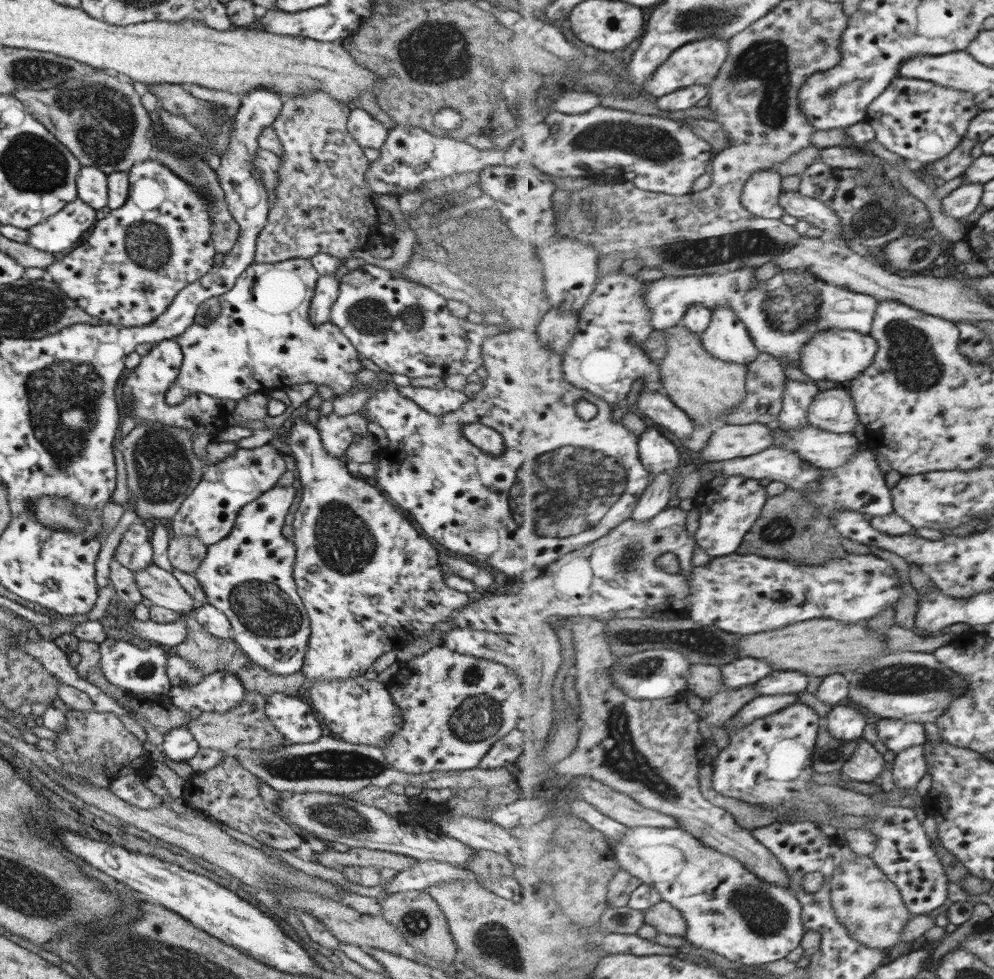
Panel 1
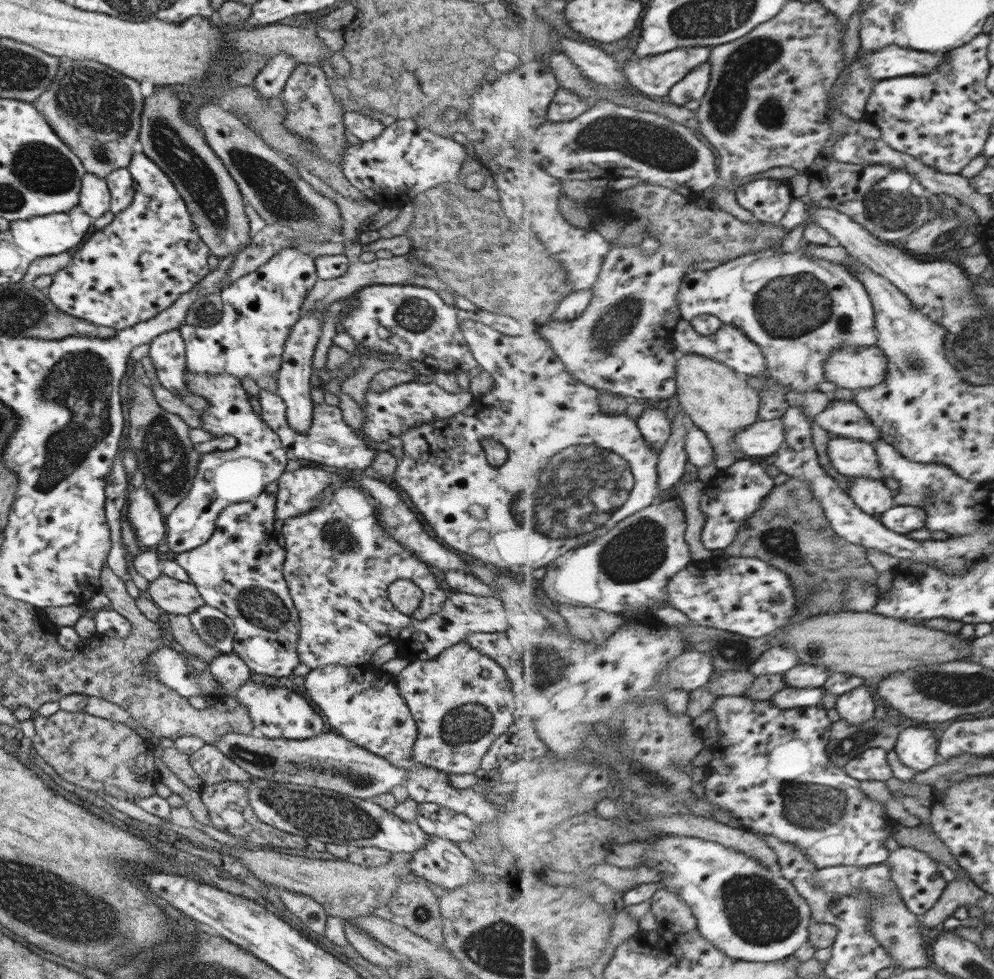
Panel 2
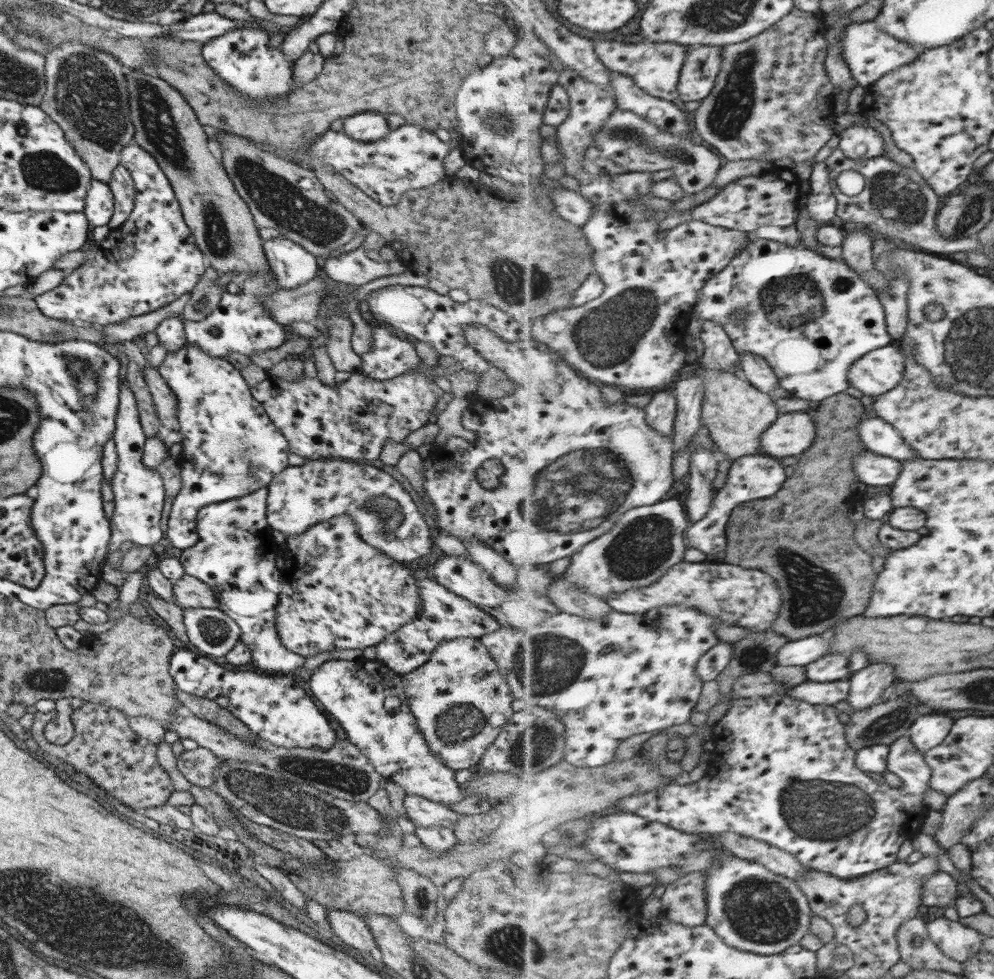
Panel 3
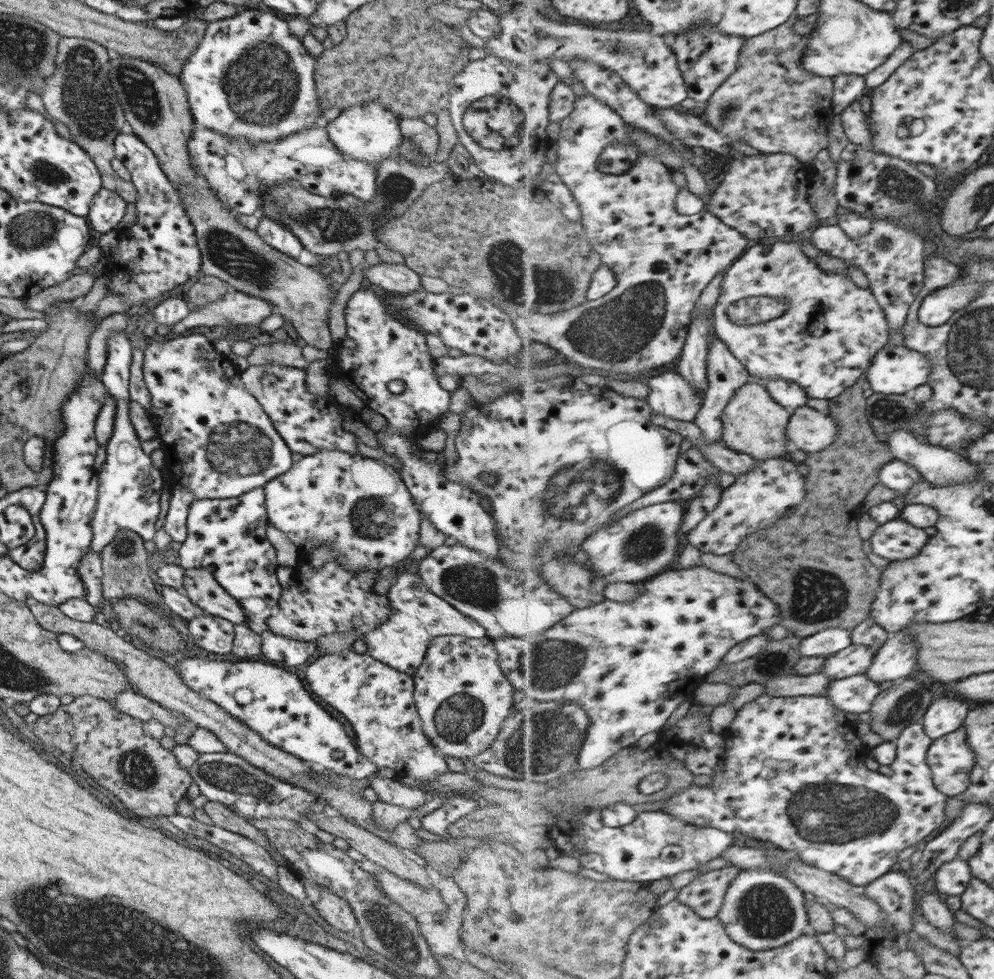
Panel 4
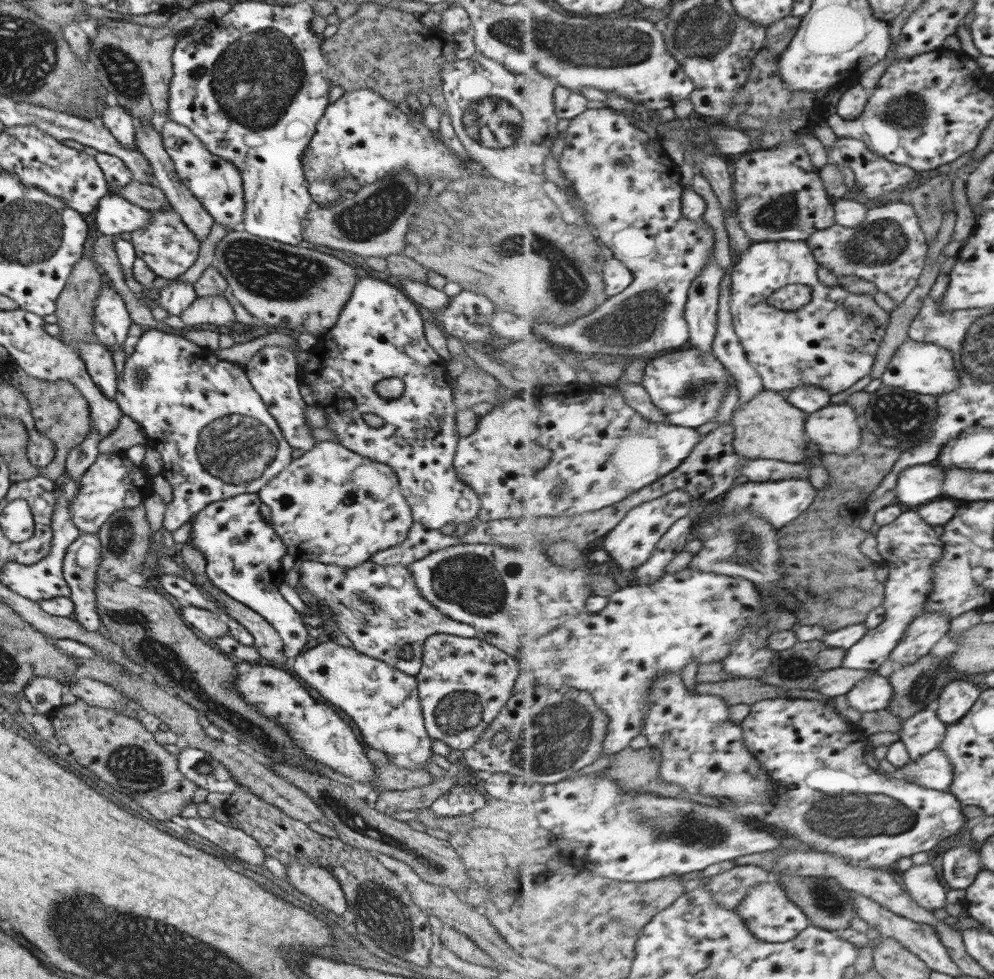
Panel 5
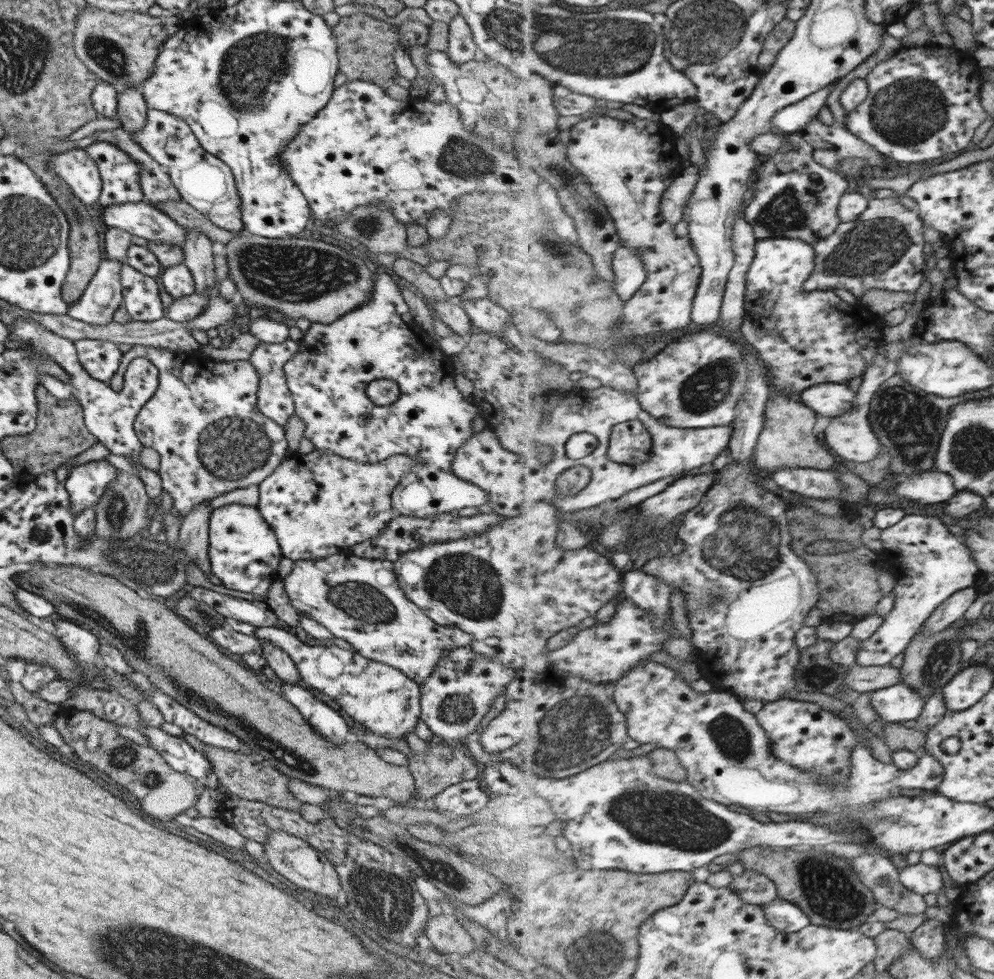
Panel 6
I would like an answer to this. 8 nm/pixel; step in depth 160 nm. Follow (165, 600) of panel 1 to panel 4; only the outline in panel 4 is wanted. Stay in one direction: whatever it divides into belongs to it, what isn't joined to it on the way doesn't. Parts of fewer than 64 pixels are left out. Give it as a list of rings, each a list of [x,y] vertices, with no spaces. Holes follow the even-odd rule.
[[[199,567],[183,569],[182,585],[191,604],[207,615],[224,618],[234,625],[246,626],[246,616],[237,601],[215,582],[208,570]]]

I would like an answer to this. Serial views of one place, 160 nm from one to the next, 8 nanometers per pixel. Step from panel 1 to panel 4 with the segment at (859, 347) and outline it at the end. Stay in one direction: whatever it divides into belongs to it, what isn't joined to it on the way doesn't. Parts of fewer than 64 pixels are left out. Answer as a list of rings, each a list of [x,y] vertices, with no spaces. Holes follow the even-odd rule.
[[[886,345],[874,356],[867,372],[867,382],[874,393],[887,394],[911,394],[918,386],[927,385],[933,374],[931,361],[926,353],[917,352],[900,346]]]

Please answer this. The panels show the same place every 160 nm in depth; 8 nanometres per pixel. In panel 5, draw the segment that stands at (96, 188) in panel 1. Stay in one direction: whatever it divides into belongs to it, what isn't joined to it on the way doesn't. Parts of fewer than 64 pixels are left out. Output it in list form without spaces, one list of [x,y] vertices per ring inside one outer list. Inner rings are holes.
[[[109,192],[99,199],[93,214],[95,228],[105,236],[136,231],[143,228],[149,219],[149,211]]]

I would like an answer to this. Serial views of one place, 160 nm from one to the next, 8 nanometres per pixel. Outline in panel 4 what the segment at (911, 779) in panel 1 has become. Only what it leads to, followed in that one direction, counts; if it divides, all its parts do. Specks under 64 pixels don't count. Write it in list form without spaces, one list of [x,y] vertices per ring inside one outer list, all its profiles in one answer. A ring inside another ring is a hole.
[[[945,694],[935,699],[924,714],[922,723],[925,732],[937,740],[942,736],[955,732],[964,726],[973,704],[957,700],[958,695]]]

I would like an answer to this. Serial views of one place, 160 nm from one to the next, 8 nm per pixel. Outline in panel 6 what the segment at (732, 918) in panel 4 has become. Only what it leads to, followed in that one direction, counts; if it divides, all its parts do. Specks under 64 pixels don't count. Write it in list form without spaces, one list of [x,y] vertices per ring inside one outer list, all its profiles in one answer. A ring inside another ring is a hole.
[[[781,897],[773,899],[769,904],[764,904],[763,907],[768,923],[788,936],[793,932],[802,931],[812,923],[810,916],[807,916],[799,905]]]

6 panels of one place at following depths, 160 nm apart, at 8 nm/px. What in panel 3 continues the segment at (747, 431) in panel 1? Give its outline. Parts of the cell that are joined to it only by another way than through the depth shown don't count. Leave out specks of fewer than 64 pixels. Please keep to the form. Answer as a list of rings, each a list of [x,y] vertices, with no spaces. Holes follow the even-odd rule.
[[[791,412],[781,415],[764,433],[761,441],[763,454],[779,460],[801,457],[817,440],[818,428],[810,412]]]

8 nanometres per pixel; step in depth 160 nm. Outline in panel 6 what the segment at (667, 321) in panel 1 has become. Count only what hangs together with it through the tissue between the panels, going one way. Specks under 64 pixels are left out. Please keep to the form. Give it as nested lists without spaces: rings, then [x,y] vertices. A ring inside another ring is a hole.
[[[795,237],[787,238],[765,238],[758,239],[756,247],[756,255],[754,262],[751,263],[749,270],[746,274],[746,319],[747,322],[741,326],[741,334],[746,344],[758,353],[764,364],[766,365],[766,374],[770,379],[771,387],[776,392],[787,393],[788,395],[797,396],[803,391],[807,391],[807,388],[815,387],[817,384],[825,383],[837,383],[847,385],[851,383],[853,378],[859,378],[865,375],[865,371],[870,367],[870,364],[874,362],[875,357],[878,355],[878,347],[884,344],[883,341],[883,328],[886,327],[885,318],[880,317],[877,314],[872,313],[868,309],[865,309],[861,304],[849,304],[845,300],[841,300],[834,290],[829,291],[813,291],[805,293],[803,288],[803,282],[809,280],[811,272],[816,267],[816,250],[813,243],[801,240]]]

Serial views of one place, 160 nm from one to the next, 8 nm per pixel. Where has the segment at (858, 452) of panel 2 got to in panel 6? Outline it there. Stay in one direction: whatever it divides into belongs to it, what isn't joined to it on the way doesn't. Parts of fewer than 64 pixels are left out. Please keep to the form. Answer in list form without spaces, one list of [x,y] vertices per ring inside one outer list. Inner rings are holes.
[[[933,468],[901,480],[893,492],[918,504],[937,504],[951,500],[958,490],[950,474]]]

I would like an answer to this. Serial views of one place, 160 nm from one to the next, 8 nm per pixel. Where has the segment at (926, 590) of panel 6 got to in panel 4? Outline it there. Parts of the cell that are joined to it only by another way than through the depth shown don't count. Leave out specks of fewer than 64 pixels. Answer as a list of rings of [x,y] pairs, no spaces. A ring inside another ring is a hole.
[[[896,519],[880,525],[869,541],[875,554],[892,563],[917,556],[929,539],[929,534],[923,528]],[[852,644],[830,656],[829,660],[825,662],[823,672],[827,676],[837,679],[865,674],[873,666],[877,651],[864,644]]]

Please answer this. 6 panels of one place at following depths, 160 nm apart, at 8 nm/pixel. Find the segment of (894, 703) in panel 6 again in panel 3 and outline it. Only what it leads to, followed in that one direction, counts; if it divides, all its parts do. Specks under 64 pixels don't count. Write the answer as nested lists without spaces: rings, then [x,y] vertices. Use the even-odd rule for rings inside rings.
[[[807,680],[799,686],[793,687],[788,695],[814,705],[833,706],[841,700],[846,700],[850,692],[851,683],[849,680],[837,680],[829,683]]]

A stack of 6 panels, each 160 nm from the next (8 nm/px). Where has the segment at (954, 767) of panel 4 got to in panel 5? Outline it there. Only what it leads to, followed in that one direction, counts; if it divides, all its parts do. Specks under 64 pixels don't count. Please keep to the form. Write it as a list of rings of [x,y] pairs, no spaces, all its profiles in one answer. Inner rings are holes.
[[[939,747],[899,770],[910,781],[938,791],[949,791],[954,784],[954,764]]]

